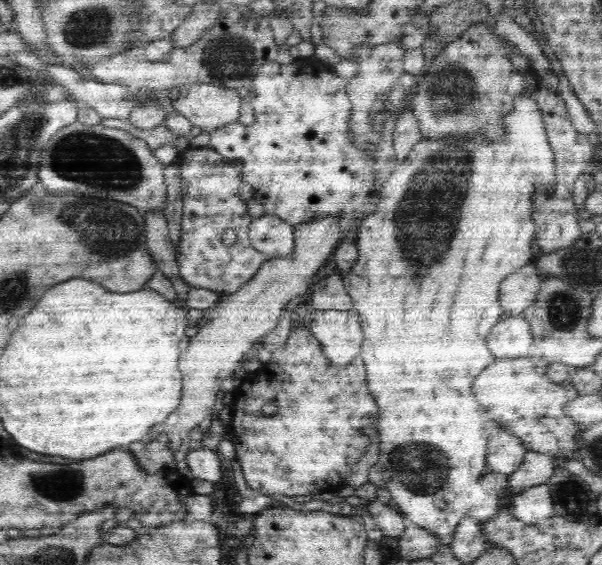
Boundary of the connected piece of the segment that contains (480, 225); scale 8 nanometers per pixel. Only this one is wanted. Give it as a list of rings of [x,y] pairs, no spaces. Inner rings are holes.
[[[526,92],[518,95],[514,99],[514,109],[508,115],[502,117],[502,123],[504,123],[506,135],[504,135],[504,139],[500,139],[496,143],[490,141],[490,139],[480,139],[480,137],[478,139],[454,139],[454,137],[446,137],[446,139],[421,138],[419,143],[416,143],[412,147],[412,151],[406,160],[403,162],[397,161],[392,174],[383,183],[380,191],[380,201],[378,201],[374,213],[368,215],[360,223],[361,227],[357,230],[355,236],[357,239],[355,245],[359,253],[357,263],[349,269],[346,275],[342,276],[342,284],[344,284],[344,288],[348,294],[352,296],[353,310],[357,314],[362,329],[364,329],[364,343],[362,343],[360,357],[366,363],[368,391],[374,393],[374,397],[378,401],[378,407],[380,407],[380,419],[378,419],[378,429],[380,429],[380,457],[382,457],[380,459],[380,467],[384,467],[386,471],[392,473],[392,475],[384,475],[383,473],[384,486],[391,492],[390,506],[402,513],[409,523],[432,530],[440,538],[440,546],[451,545],[455,529],[459,526],[459,521],[462,518],[472,516],[472,518],[476,518],[478,522],[482,523],[496,517],[500,510],[502,510],[498,505],[499,492],[495,491],[492,474],[487,470],[486,465],[488,437],[494,431],[500,431],[500,427],[490,419],[488,411],[476,403],[476,397],[474,397],[474,393],[472,393],[470,387],[472,387],[476,375],[494,361],[490,349],[486,347],[486,337],[488,337],[491,329],[504,316],[500,307],[500,300],[498,299],[500,281],[503,282],[512,271],[518,271],[520,267],[531,263],[532,243],[534,243],[537,233],[535,225],[532,223],[532,219],[530,219],[534,193],[536,193],[538,187],[545,189],[545,191],[550,191],[552,183],[556,181],[557,177],[557,168],[554,165],[555,156],[550,143],[548,143],[548,137],[546,137],[545,124],[542,120],[539,106],[536,104],[536,101],[533,101],[532,96],[527,95]],[[448,417],[454,417],[458,421],[448,423]]]

